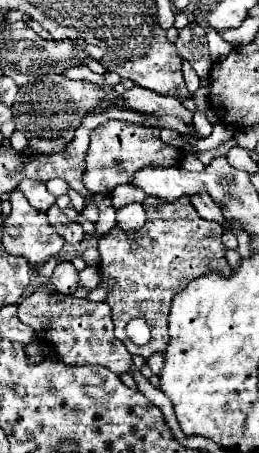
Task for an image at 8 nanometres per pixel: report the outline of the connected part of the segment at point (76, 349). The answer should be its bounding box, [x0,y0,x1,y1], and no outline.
[19,288,133,374]

